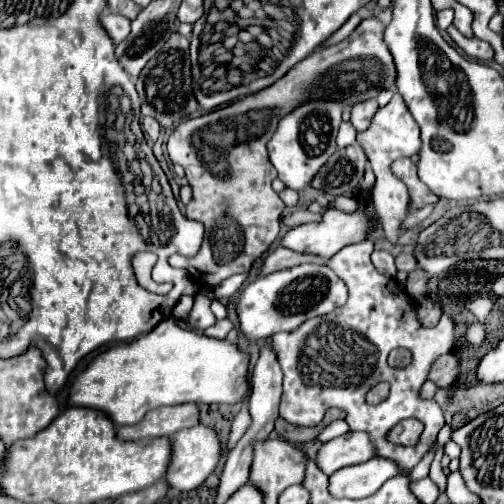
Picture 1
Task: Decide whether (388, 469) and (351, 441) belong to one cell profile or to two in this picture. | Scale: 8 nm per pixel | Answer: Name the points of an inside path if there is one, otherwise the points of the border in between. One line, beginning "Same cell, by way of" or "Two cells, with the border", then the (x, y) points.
Two cells, with the border (329, 477), (340, 468), (345, 468), (346, 466), (353, 466), (356, 464), (363, 464), (364, 462), (371, 460), (375, 455)

